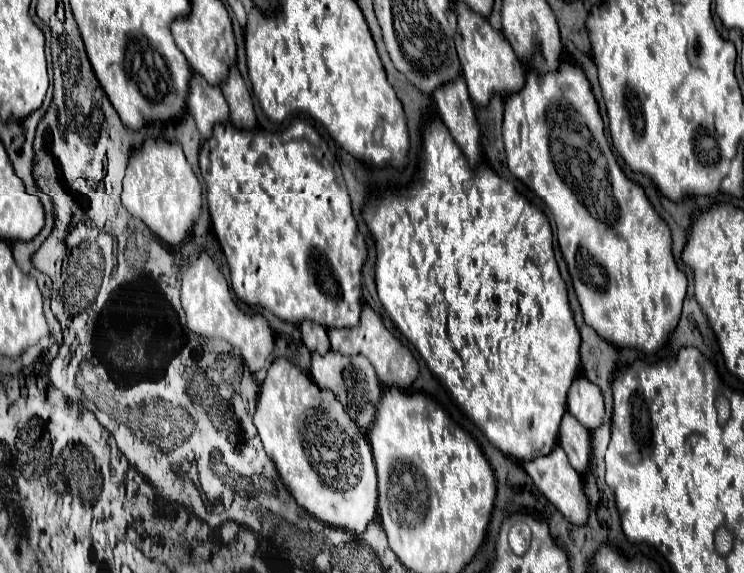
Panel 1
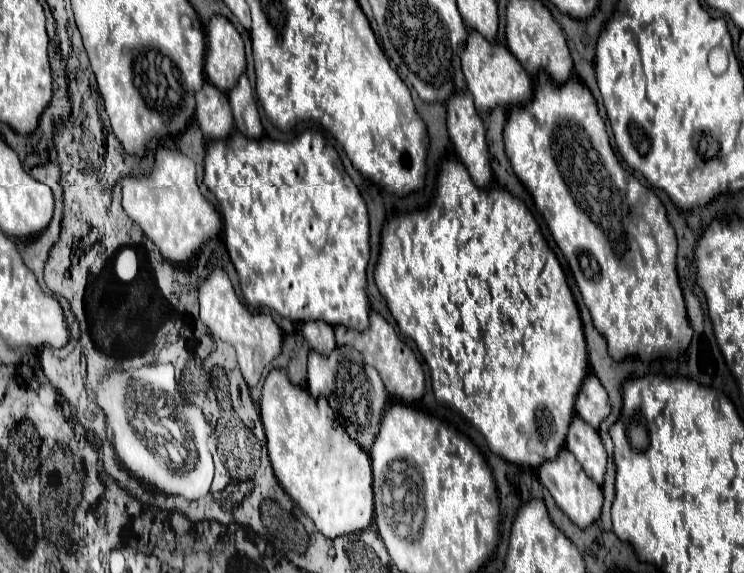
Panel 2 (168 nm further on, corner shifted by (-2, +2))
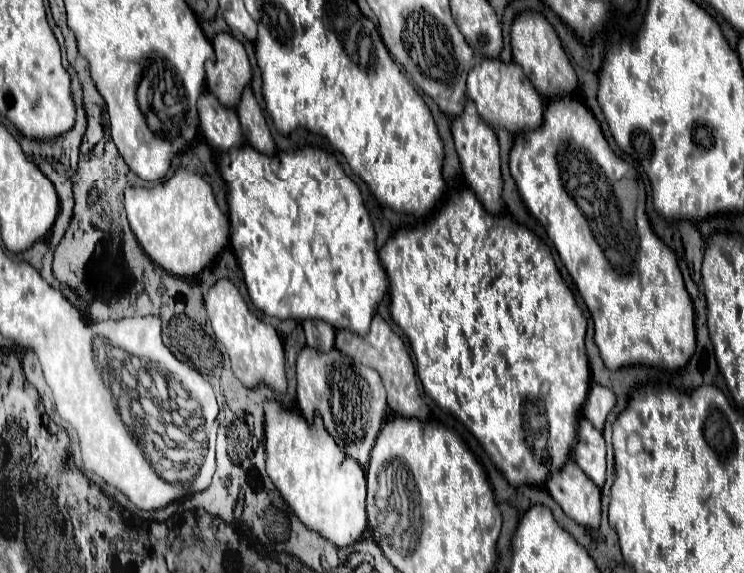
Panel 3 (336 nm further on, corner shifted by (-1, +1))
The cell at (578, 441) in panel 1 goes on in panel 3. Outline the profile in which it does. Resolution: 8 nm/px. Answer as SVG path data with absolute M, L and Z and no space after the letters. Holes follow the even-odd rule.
M587 418L579 420L573 458L579 468L601 488L605 482L605 440L603 434L595 430Z

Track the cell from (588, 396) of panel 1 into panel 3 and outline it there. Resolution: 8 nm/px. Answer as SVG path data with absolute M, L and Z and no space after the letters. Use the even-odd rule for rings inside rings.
M593 384L587 396L587 402L583 406L583 416L589 418L597 430L603 430L607 414L613 410L613 406L615 406L613 390L601 384Z

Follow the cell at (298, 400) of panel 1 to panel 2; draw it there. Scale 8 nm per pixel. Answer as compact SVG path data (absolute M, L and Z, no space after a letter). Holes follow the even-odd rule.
M272 369L266 377L262 397L262 423L268 441L268 455L272 461L274 475L286 493L302 507L302 511L314 521L316 529L336 539L340 535L358 533L372 523L374 517L374 491L372 491L372 461L366 451L362 451L356 441L338 425L338 419L328 405L326 397L314 399L304 387L298 387L290 381L288 373L282 369Z

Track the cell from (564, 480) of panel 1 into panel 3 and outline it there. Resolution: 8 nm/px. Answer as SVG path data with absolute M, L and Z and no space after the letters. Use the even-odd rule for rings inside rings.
M573 460L563 470L553 474L547 490L563 512L581 526L599 528L601 520L601 490L577 468Z

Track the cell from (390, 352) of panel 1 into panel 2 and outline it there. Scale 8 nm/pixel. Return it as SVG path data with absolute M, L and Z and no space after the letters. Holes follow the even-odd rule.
M376 311L370 313L370 327L364 331L364 333L358 333L358 331L352 331L344 325L338 325L334 327L336 331L336 343L338 345L352 345L356 347L358 351L362 351L362 355L366 357L366 361L370 361L370 365L380 373L384 385L386 385L386 391L390 393L392 399L398 399L398 401L406 401L406 403L416 403L422 399L422 393L424 393L424 371L422 371L422 365L418 363L414 351L398 337L398 333L394 331L394 327Z

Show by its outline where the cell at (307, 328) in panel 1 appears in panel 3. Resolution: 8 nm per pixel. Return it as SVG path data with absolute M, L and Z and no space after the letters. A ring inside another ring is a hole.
M305 320L303 322L307 346L315 350L333 350L335 346L335 328L329 326L327 322L317 322L317 320Z

